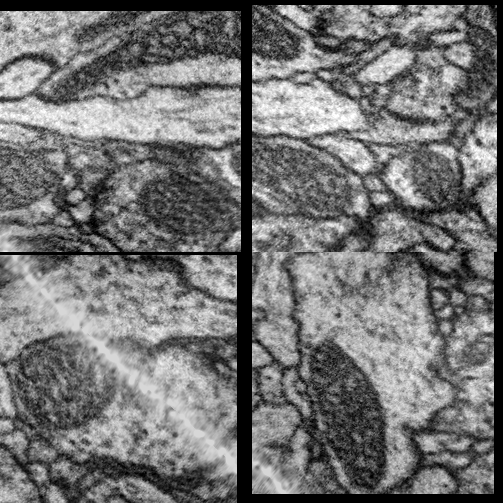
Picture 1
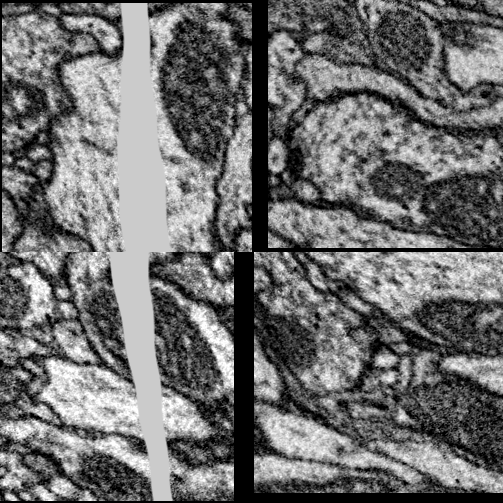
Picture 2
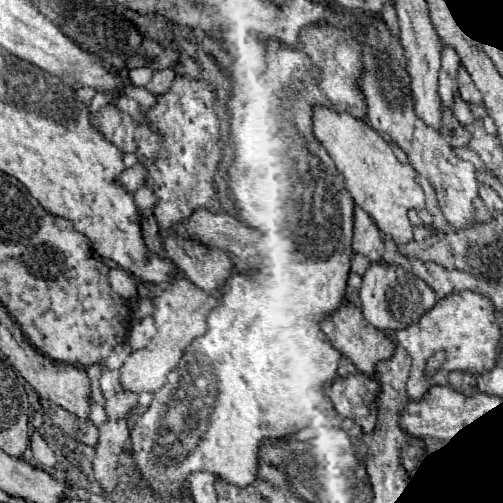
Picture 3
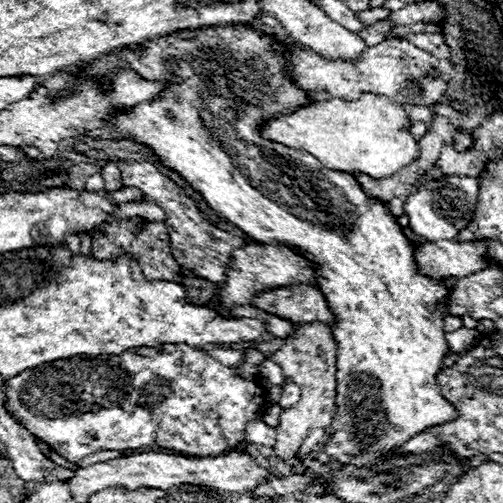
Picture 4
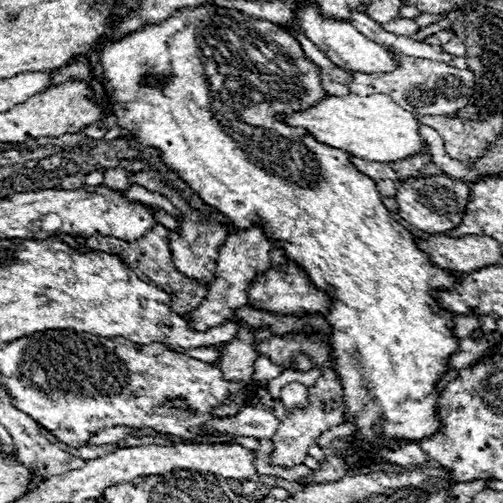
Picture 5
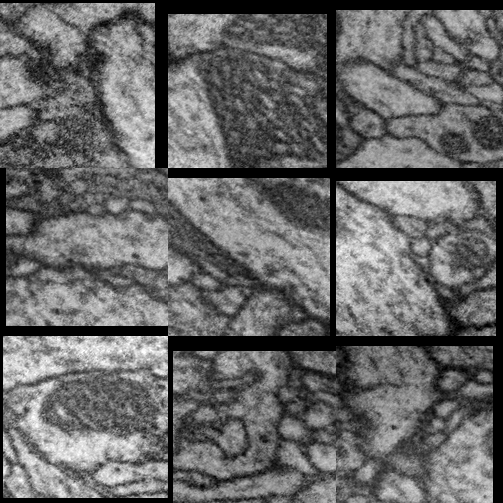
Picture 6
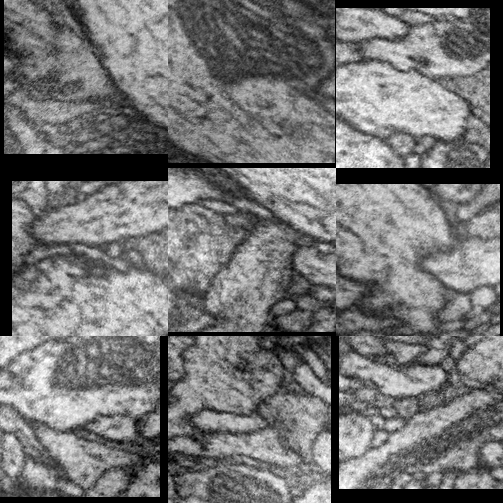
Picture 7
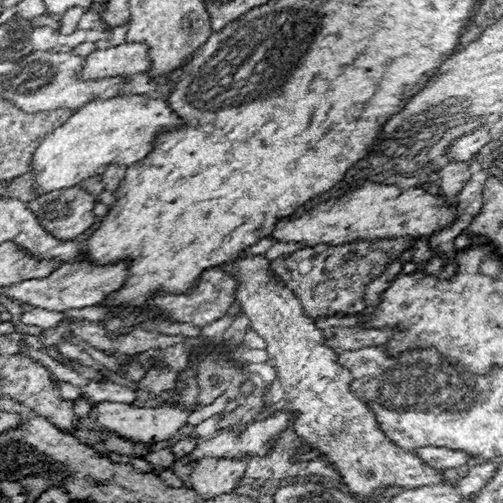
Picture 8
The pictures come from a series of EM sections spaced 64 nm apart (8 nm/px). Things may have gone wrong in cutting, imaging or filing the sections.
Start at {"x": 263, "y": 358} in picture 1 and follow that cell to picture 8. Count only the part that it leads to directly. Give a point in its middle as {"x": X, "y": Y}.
{"x": 147, "y": 426}

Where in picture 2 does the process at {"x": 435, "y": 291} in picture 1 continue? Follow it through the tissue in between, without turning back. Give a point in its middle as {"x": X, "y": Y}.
{"x": 43, "y": 170}

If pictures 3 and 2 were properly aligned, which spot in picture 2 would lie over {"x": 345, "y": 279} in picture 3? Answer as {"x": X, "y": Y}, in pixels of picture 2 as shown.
{"x": 70, "y": 289}

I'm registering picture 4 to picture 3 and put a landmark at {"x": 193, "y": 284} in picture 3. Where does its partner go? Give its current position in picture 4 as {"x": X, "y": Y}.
{"x": 304, "y": 320}

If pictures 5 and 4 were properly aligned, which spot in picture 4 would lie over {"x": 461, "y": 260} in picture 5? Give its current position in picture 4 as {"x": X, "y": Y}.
{"x": 454, "y": 267}

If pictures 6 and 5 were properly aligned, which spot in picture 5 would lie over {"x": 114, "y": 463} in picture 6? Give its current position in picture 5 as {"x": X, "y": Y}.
{"x": 96, "y": 428}

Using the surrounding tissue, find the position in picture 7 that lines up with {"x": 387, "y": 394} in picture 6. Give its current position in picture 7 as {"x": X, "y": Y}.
{"x": 405, "y": 323}

